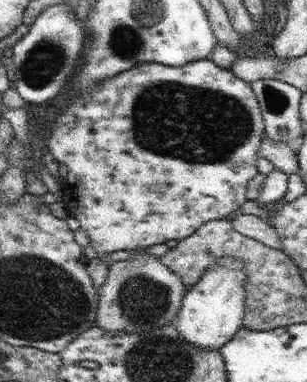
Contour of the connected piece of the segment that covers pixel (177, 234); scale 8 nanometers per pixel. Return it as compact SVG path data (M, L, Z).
M212 59L192 61L180 67L170 67L156 61L144 61L144 63L136 63L128 71L118 73L116 77L108 77L106 81L102 79L96 83L98 85L94 89L80 91L80 95L68 101L66 109L60 109L48 137L48 153L58 163L64 163L68 169L66 183L62 185L64 209L68 217L80 223L82 233L88 237L90 247L94 249L94 253L98 253L100 261L104 261L114 251L134 251L134 249L146 249L152 245L164 245L166 241L182 241L194 235L202 223L226 219L232 211L238 211L246 203L246 187L248 187L248 181L258 175L256 171L258 167L256 163L260 159L258 147L262 145L262 137L264 137L264 119L260 113L258 99L254 91L250 89L250 83L238 79L230 69L222 69L214 65Z

